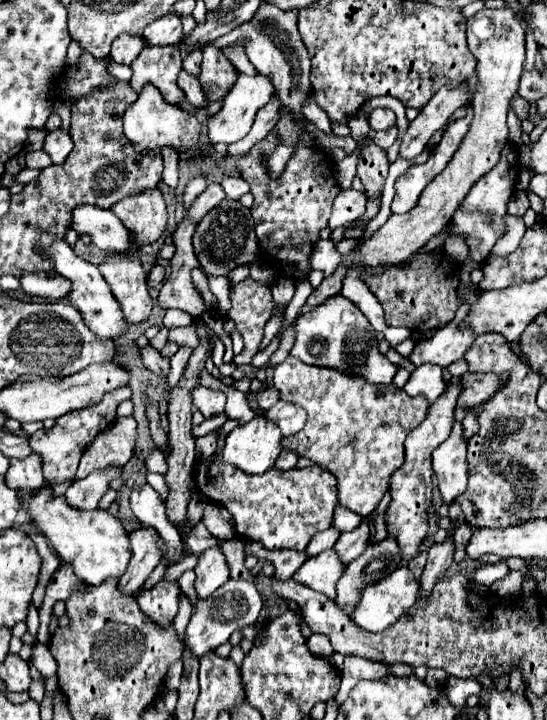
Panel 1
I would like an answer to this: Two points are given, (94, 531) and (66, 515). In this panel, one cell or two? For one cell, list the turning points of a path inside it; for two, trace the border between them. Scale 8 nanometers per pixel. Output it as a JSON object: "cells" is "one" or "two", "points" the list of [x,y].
{"cells":"one","points":[[80,525]]}

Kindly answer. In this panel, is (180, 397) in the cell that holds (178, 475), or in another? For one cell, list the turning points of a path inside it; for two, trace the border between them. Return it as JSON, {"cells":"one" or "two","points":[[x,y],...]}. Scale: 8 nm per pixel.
{"cells":"one","points":[[174,459],[175,419]]}

